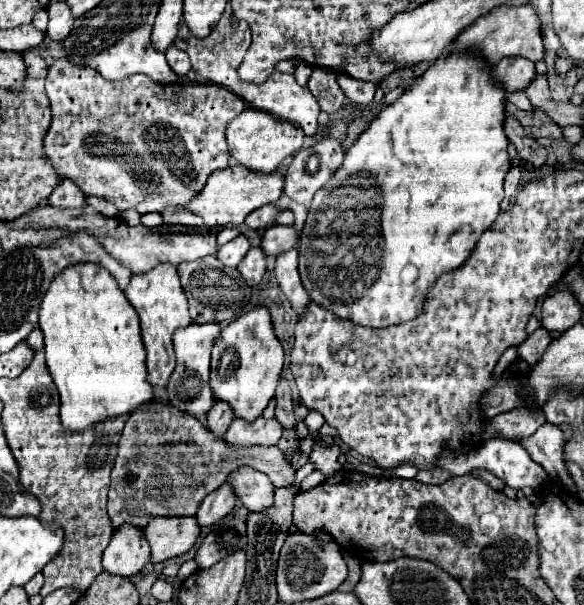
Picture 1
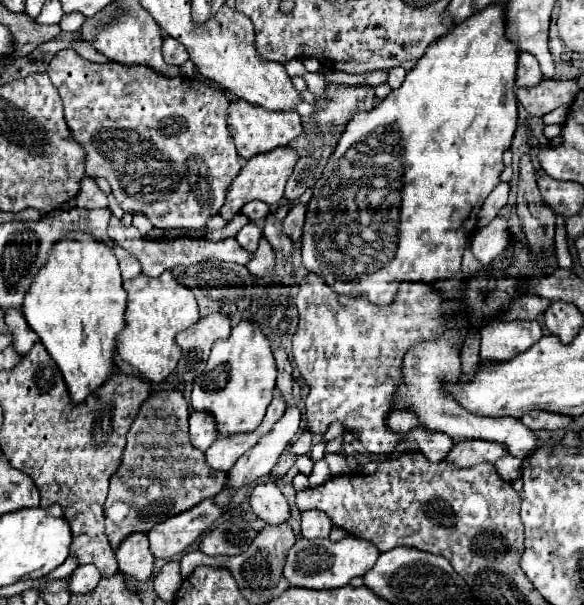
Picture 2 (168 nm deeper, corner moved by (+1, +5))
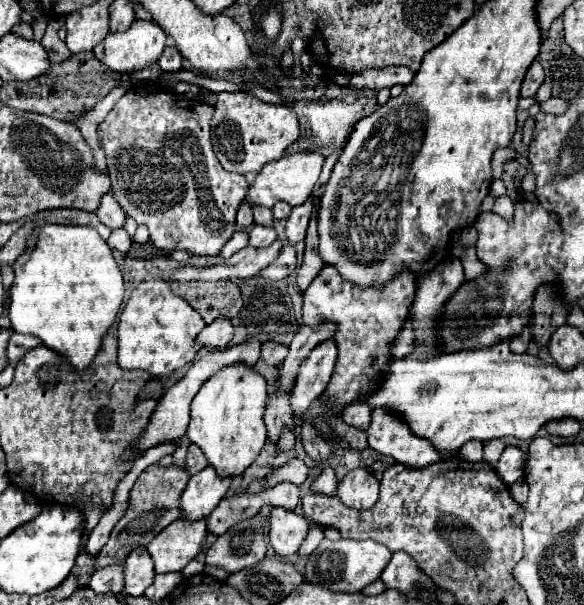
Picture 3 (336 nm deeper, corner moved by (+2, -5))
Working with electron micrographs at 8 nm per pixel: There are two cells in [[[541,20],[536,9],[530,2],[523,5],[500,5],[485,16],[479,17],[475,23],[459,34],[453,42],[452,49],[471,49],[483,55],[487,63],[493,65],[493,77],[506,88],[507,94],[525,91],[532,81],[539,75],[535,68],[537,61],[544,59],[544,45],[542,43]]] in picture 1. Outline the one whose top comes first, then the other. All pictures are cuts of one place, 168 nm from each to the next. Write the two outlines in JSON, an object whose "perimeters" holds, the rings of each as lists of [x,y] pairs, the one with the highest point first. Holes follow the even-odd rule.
{"perimeters":[[[[530,2],[523,5],[500,5],[459,34],[452,49],[471,49],[483,55],[487,63],[496,65],[502,58],[520,56],[536,63],[544,59],[541,20]]],[[[520,56],[502,58],[493,66],[493,77],[506,88],[507,94],[525,91],[539,75],[535,63]]]]}

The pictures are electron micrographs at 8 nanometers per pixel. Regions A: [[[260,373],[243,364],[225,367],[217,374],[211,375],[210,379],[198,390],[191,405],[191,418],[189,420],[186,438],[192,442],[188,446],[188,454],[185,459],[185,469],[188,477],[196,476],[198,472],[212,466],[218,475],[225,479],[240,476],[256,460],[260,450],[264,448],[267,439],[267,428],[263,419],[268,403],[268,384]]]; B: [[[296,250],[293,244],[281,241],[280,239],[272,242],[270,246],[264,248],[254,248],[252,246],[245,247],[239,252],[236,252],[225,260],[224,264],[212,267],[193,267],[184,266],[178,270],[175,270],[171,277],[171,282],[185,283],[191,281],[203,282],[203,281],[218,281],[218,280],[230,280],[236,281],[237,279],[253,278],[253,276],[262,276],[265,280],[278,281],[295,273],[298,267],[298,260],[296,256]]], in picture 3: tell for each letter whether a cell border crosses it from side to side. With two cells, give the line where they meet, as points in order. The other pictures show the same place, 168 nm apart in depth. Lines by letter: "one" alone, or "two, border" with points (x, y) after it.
A: two, border (192, 444), (201, 451), (209, 464)
B: two, border (285, 242), (275, 259), (259, 274)

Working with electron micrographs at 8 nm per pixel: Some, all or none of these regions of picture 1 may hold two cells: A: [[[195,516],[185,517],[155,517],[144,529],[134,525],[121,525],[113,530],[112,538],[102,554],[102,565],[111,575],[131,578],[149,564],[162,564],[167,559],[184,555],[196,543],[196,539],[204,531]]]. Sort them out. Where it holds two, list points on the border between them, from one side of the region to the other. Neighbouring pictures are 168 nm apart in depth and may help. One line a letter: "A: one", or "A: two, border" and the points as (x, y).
A: two, border (143, 529), (143, 536), (150, 549), (151, 563)

